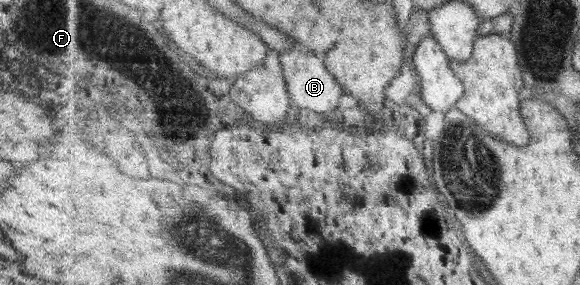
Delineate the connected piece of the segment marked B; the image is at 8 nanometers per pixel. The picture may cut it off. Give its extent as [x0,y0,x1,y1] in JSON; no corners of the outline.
[281,50,345,116]

